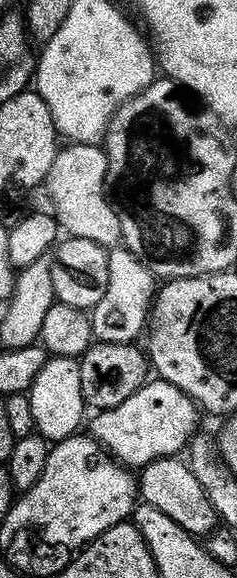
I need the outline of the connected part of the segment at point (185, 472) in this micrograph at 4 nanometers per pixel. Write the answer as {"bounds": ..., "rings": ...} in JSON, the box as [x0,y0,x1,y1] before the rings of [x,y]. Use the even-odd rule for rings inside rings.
{"bounds":[137,457,219,538],"rings":[[[163,457],[155,459],[143,469],[140,469],[137,478],[137,490],[140,499],[157,510],[161,510],[177,522],[179,526],[191,536],[203,538],[216,529],[219,519],[215,508],[209,502],[204,488],[197,482],[190,465],[186,461],[179,461],[178,457]]]}

